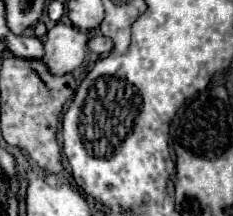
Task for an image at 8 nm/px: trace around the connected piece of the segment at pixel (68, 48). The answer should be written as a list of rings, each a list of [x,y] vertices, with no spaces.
[[[64,23],[54,25],[44,41],[44,65],[52,75],[72,73],[84,61],[86,41],[88,33],[82,33]]]

